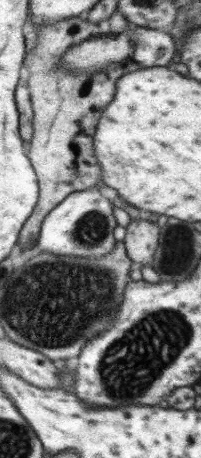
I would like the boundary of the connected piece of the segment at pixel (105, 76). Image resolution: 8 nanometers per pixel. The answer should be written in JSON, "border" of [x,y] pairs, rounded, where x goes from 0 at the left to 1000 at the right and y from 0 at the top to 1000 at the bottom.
{"border":[[[388,35],[348,39],[328,46],[294,46],[289,50],[199,50],[179,57],[189,85],[179,100],[129,111],[124,142],[149,157],[139,168],[139,201],[144,216],[159,225],[164,238],[164,275],[159,297],[139,310],[149,323],[129,332],[129,341],[149,345],[149,358],[179,376],[189,389],[189,406],[199,408],[199,428],[189,441],[169,450],[169,459],[149,465],[139,480],[119,483],[100,507],[90,509],[90,537],[100,546],[149,544],[189,526],[204,485],[219,480],[229,467],[264,456],[264,450],[318,439],[348,421],[383,415],[418,415],[448,410],[498,395],[498,365],[478,354],[463,334],[458,299],[488,271],[507,238],[557,218],[567,205],[572,175],[647,155],[672,155],[697,148],[697,142],[672,138],[657,129],[602,135],[602,140],[547,140],[517,153],[488,153],[463,162],[418,162],[413,157],[363,157],[363,153],[328,151],[308,133],[323,131],[328,109],[348,109],[363,100],[388,100],[418,90],[438,90],[448,81],[483,81],[522,70],[517,57],[468,50],[438,50],[423,35]]]}

